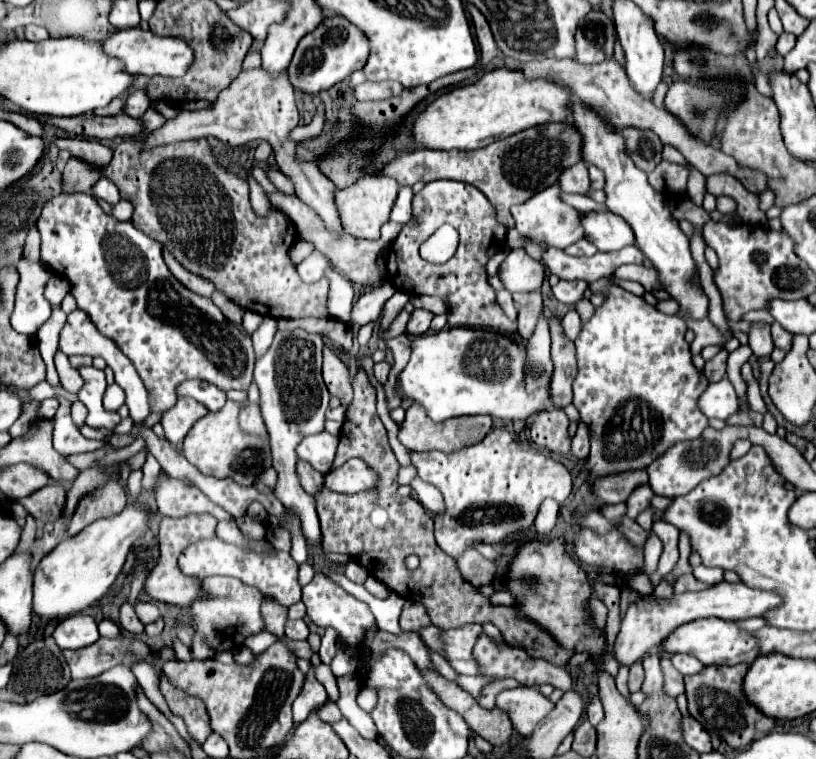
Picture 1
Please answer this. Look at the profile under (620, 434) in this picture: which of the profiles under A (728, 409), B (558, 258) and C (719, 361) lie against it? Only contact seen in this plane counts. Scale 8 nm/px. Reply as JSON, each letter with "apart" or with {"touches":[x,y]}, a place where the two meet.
{"A":{"touches":[698,407]},"B":{"touches":[599,278]},"C":{"touches":[705,377]}}

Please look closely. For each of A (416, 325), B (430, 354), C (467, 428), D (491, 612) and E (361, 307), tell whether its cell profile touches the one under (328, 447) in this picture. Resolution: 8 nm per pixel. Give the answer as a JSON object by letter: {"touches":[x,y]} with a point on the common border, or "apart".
{"A":"apart","B":"apart","C":"apart","D":{"touches":[335,452]},"E":"apart"}

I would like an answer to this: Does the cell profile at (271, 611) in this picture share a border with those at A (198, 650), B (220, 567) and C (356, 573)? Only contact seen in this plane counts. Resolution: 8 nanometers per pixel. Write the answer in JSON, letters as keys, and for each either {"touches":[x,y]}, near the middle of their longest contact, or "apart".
{"A":"apart","B":{"touches":[276,601]},"C":"apart"}

